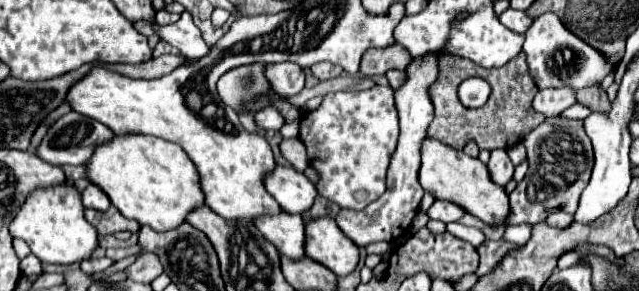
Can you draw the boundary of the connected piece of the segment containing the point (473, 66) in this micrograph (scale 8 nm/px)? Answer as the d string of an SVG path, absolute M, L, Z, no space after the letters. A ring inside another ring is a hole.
M519 53L513 61L509 61L507 65L503 65L499 69L485 69L465 57L443 55L439 59L439 77L431 85L435 119L427 129L427 137L437 139L453 149L463 149L469 139L477 141L477 145L481 149L489 149L489 151L499 149L499 147L501 149L511 147L511 145L523 141L525 133L529 133L541 121L545 121L545 117L531 107L531 99L535 97L535 93L537 93L537 87L533 85L533 79L527 73L527 61L525 61L523 53ZM471 75L479 75L479 77L487 79L493 89L487 103L479 109L463 107L457 97L459 83Z

